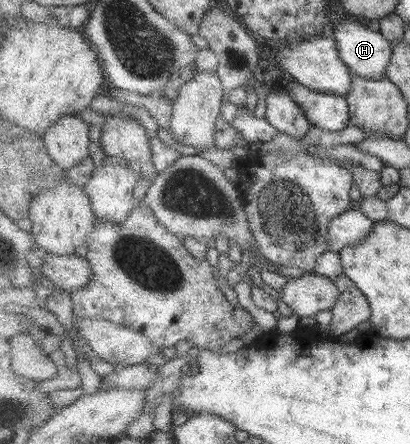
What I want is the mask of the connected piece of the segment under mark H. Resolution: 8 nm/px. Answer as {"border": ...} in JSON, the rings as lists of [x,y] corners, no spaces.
{"border":[[[344,19],[335,27],[336,49],[352,73],[369,79],[386,77],[394,46],[381,31],[371,30],[356,20]]]}

